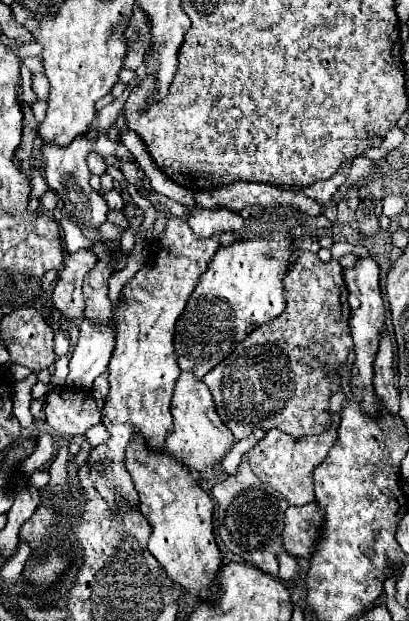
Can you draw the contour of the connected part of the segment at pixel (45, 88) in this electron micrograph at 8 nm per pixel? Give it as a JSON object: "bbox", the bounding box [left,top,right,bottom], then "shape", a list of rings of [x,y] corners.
{"bbox":[31,73,49,101],"shape":[[[39,73],[39,75],[33,75],[33,83],[31,83],[31,87],[33,87],[37,99],[47,101],[47,97],[49,97],[49,81],[47,81],[45,75],[41,75],[41,73]]]}

